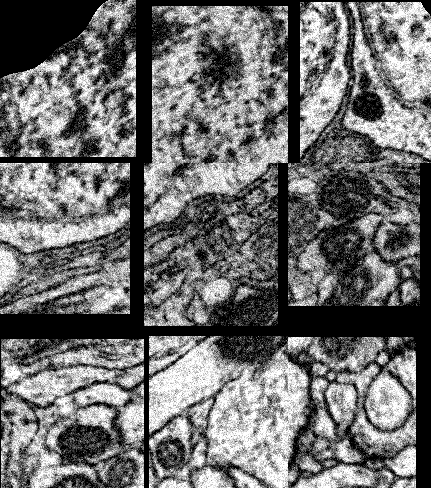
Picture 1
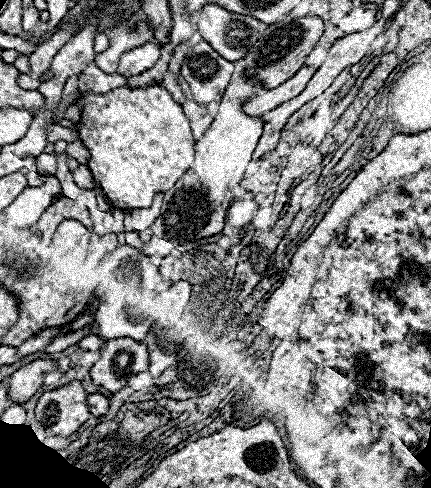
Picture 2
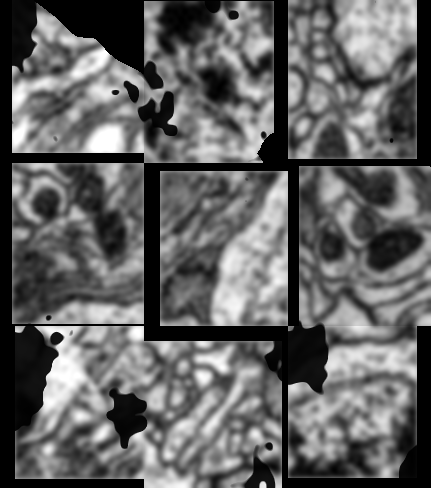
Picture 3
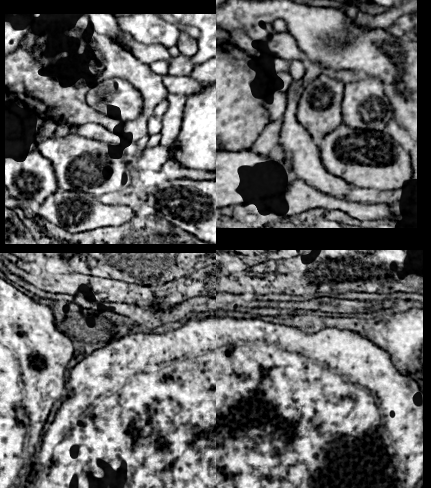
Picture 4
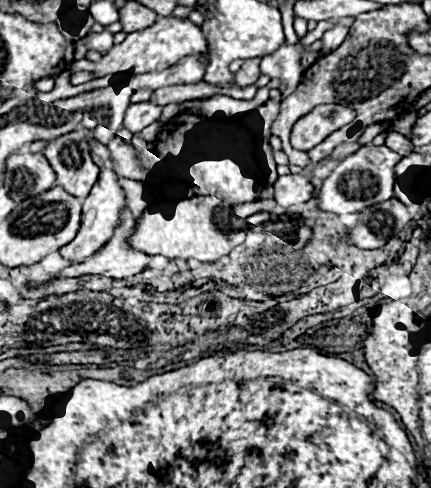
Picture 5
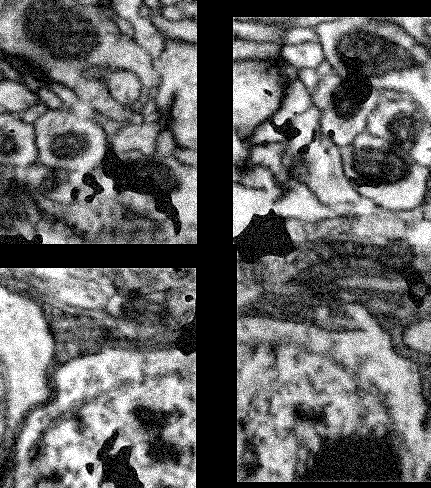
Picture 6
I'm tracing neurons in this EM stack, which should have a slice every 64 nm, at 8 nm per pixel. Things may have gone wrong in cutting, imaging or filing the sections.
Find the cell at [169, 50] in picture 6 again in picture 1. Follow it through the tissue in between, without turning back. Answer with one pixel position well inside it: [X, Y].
[264, 419]

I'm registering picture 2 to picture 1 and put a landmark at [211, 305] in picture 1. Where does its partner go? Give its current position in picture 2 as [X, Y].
[238, 202]

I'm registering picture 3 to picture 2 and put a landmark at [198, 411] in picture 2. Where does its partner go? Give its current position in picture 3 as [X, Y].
[110, 275]

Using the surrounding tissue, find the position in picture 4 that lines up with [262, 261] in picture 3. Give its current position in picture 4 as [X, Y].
[139, 366]

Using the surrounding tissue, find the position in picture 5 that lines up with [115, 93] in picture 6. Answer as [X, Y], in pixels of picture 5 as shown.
[316, 139]

